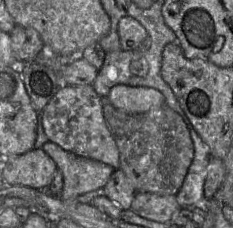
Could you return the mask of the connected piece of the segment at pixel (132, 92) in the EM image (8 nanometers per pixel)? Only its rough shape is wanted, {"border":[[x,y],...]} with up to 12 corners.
{"border":[[117,84],[108,100],[127,114],[166,104],[151,87]]}

